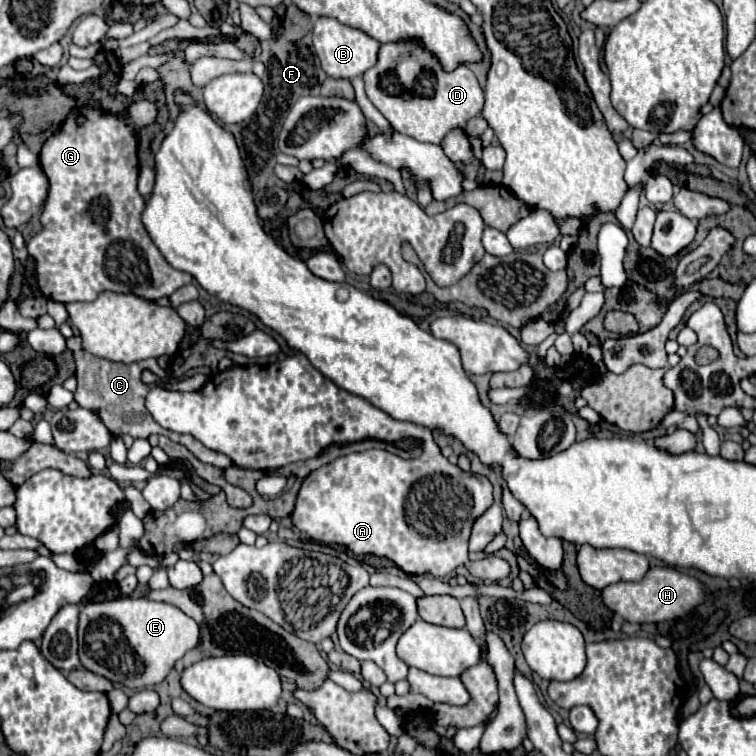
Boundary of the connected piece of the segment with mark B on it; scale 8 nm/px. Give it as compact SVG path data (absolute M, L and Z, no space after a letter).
M316 17L312 39L314 39L314 49L322 63L322 69L326 71L326 75L336 77L336 79L338 77L352 79L356 75L362 75L368 67L372 67L372 63L376 63L376 55L380 49L380 43L374 37L370 37L362 29L342 25L334 17Z

